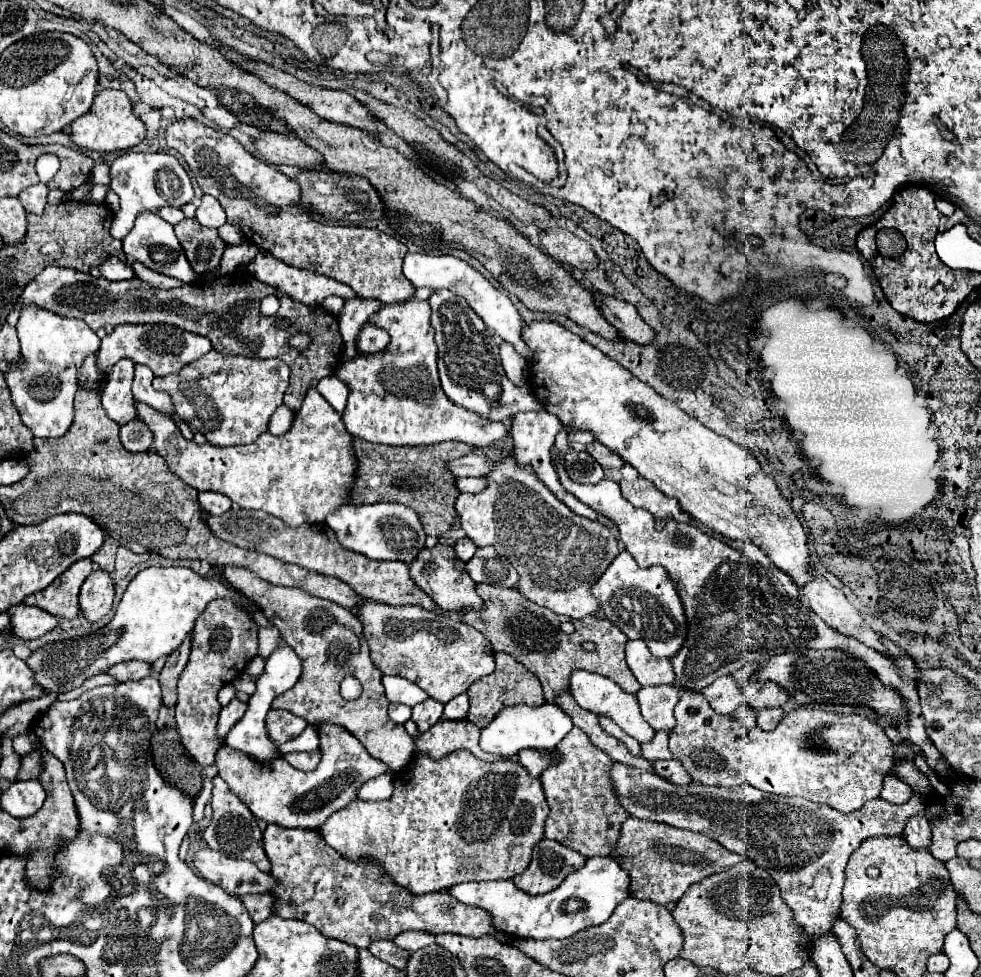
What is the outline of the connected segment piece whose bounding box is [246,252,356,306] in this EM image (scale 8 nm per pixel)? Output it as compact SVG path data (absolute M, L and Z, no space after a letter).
M258 252L258 256L246 264L246 270L248 274L256 276L260 282L268 284L268 286L274 286L278 292L284 292L288 298L300 302L300 304L306 304L306 306L321 305L324 302L324 298L328 296L340 296L340 298L354 298L356 294L350 290L350 286L346 284L340 284L324 274L316 274L312 270L302 270L302 268L294 268L294 266L288 266L280 260L276 260L272 254L268 252Z

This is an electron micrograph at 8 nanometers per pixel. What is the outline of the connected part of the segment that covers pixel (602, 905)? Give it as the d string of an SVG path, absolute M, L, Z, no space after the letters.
M594 856L586 858L586 864L572 874L550 894L530 896L522 892L512 880L496 880L496 882L462 882L448 888L448 894L466 906L478 906L492 914L494 926L502 932L508 932L516 938L570 938L580 930L590 926L604 924L614 908L628 898L630 878L628 872L622 870L614 858L610 856Z

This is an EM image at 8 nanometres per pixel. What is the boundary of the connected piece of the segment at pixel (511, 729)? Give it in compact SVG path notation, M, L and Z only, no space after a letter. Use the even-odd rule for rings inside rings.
M516 704L500 710L496 718L482 728L480 736L480 746L482 750L488 750L492 754L500 756L516 756L518 750L522 748L554 748L570 730L572 730L572 720L560 706L556 704L542 704L542 706L528 706L528 704Z

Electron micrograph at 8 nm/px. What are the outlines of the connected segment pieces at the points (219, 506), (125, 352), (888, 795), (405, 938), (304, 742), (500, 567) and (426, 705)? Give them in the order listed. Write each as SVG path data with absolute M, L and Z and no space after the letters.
M200 492L198 502L200 502L202 510L206 510L210 514L224 514L232 506L232 502L228 498L224 498L224 494L218 494L218 492Z
M120 324L102 338L96 358L96 368L102 374L108 374L118 360L130 358L134 364L146 364L148 368L152 368L154 376L166 376L178 372L182 366L190 364L192 360L198 360L208 350L212 350L208 338L186 332L182 328L174 328L168 324Z
M888 774L882 782L880 796L892 804L904 804L912 796L912 788L908 788L908 784L902 782L896 774Z
M420 930L420 932L402 932L402 934L398 934L394 938L394 944L398 948L402 948L402 950L406 950L406 952L412 954L412 952L424 948L424 946L434 944L434 938L436 936L430 934L430 932L426 932L426 930Z
M310 724L300 736L296 736L294 740L288 740L286 744L280 746L280 756L288 754L288 752L312 752L318 748L318 744L320 744L318 728Z
M492 546L478 548L476 554L466 562L466 572L474 582L484 582L492 586L504 586L504 588L514 588L518 582L516 570L500 558Z
M426 700L422 704L416 704L412 708L412 720L416 722L418 730L424 732L428 730L432 724L436 724L440 718L442 718L442 710L444 710L444 704L440 704L438 700Z

